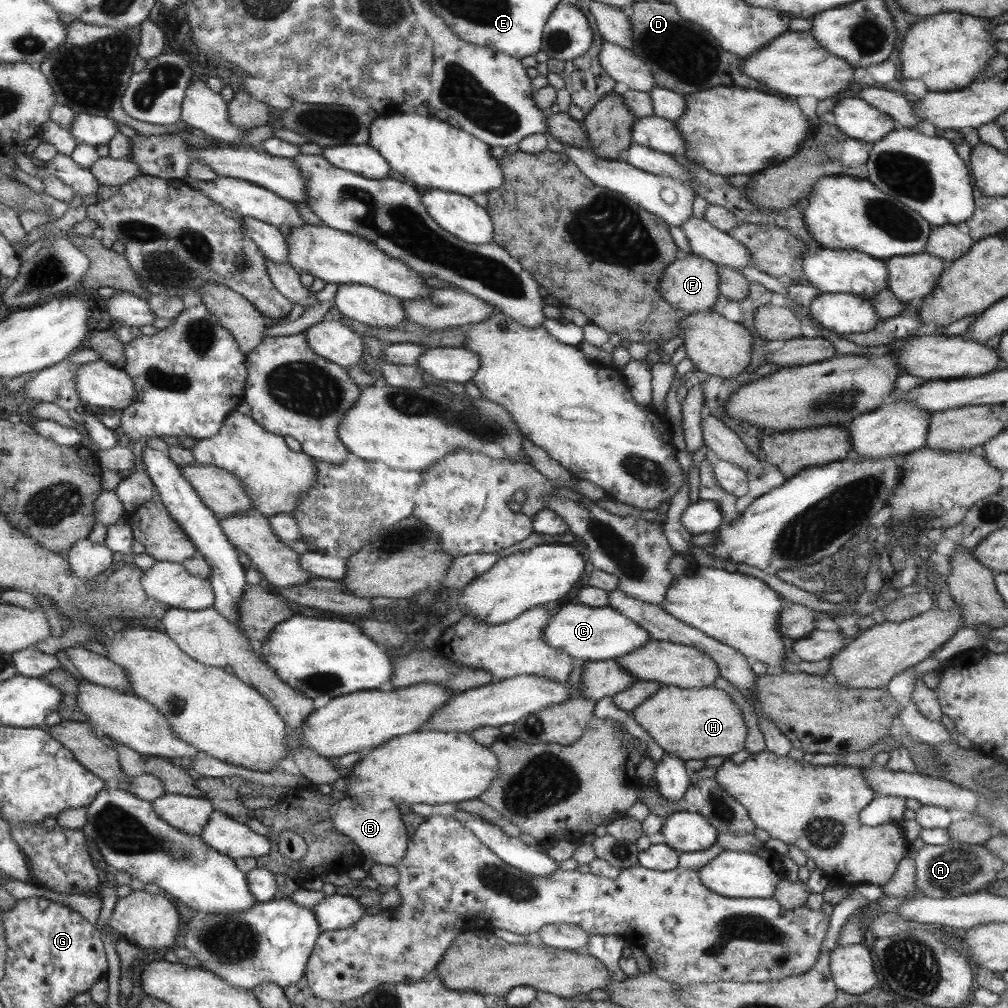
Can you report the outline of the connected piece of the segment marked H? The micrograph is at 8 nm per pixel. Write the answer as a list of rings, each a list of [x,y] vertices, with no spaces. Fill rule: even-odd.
[[[662,685],[629,714],[662,748],[663,754],[673,754],[684,761],[703,761],[709,756],[729,758],[744,749],[747,734],[741,711],[725,691],[713,685],[697,689]]]

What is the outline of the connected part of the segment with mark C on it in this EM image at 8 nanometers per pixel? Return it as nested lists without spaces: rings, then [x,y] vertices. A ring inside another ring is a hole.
[[[565,604],[553,609],[544,628],[545,643],[568,653],[574,661],[600,661],[628,655],[649,640],[648,632],[611,607],[593,608],[582,604]]]

